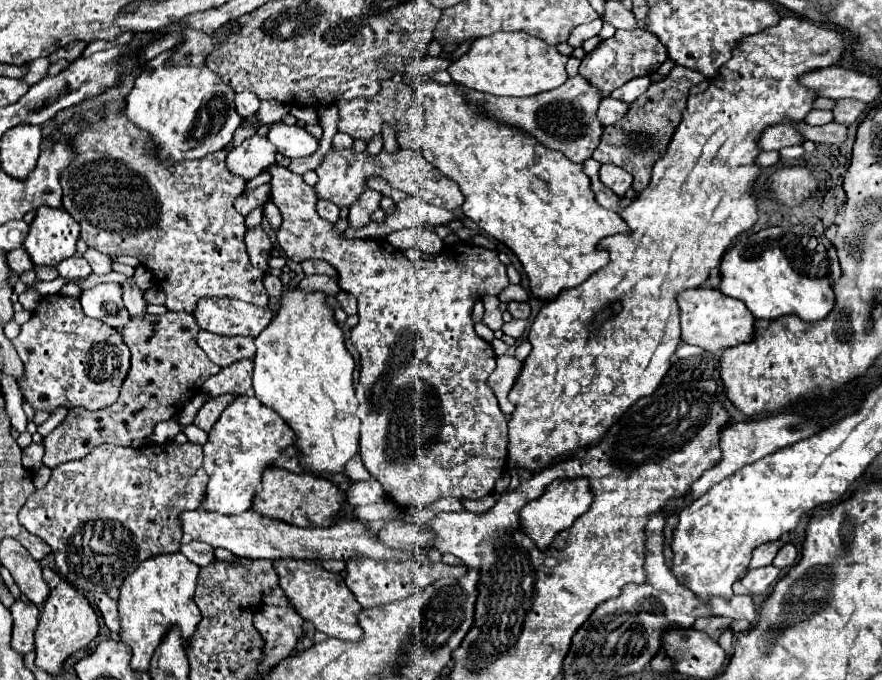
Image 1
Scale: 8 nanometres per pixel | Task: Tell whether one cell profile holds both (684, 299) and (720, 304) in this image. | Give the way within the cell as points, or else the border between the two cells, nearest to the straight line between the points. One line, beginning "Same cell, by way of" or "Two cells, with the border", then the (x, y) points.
Same cell, by way of (702, 299)

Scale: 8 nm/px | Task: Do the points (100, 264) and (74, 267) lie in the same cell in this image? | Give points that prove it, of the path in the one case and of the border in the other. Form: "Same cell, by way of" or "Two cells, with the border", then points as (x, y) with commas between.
Two cells, with the border (82, 256), (90, 264), (91, 270), (93, 272)

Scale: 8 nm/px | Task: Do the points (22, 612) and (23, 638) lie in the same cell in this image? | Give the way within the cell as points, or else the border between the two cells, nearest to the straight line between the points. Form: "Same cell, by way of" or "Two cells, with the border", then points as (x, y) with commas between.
Same cell, by way of (23, 625)

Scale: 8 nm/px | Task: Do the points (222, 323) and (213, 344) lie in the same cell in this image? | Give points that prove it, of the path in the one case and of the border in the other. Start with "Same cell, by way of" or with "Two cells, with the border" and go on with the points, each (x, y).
Two cells, with the border (201, 330), (226, 337), (248, 336), (255, 338)

